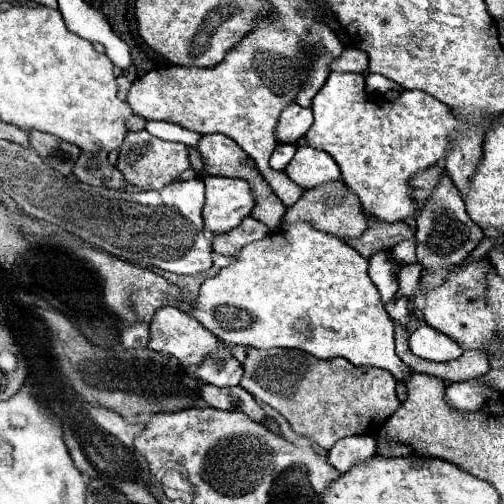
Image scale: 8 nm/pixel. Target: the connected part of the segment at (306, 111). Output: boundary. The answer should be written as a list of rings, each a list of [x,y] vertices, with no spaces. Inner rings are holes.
[[[289,104],[277,122],[275,136],[279,144],[295,144],[299,138],[307,134],[307,130],[313,124],[313,114],[311,108],[303,108],[299,104]]]

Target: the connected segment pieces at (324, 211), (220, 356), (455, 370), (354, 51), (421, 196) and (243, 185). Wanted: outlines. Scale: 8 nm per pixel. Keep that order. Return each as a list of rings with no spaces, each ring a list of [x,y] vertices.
[[[343,180],[327,182],[323,186],[305,190],[303,196],[297,200],[297,204],[287,208],[287,214],[285,214],[285,220],[283,220],[281,228],[287,228],[289,224],[299,222],[299,220],[313,222],[315,228],[319,228],[323,232],[329,232],[329,234],[335,234],[341,240],[359,238],[367,228],[367,214],[361,208],[359,196],[355,192],[351,192],[351,188]]]
[[[221,344],[199,364],[195,376],[213,386],[239,386],[243,364]]]
[[[399,322],[395,324],[395,340],[397,340],[399,358],[418,373],[437,376],[437,378],[449,380],[449,382],[469,382],[473,378],[485,376],[491,370],[487,352],[483,352],[483,350],[481,352],[479,350],[465,350],[461,354],[461,358],[457,358],[455,362],[432,362],[415,356],[409,350],[409,332]]]
[[[345,48],[343,54],[331,62],[331,70],[335,72],[365,72],[369,68],[367,54],[359,48]]]
[[[433,164],[431,168],[415,174],[411,178],[411,190],[413,190],[413,198],[417,202],[423,202],[429,198],[431,190],[435,188],[435,184],[439,182],[439,176],[443,174],[443,168],[439,164]]]
[[[205,176],[203,178],[205,182],[205,206],[203,206],[203,220],[205,220],[205,228],[213,234],[213,236],[219,236],[219,234],[227,234],[231,228],[237,228],[245,216],[249,216],[251,208],[253,208],[253,194],[251,194],[251,188],[247,182],[243,180],[235,180],[235,178],[223,178],[223,176],[217,176],[217,178],[209,178]]]

